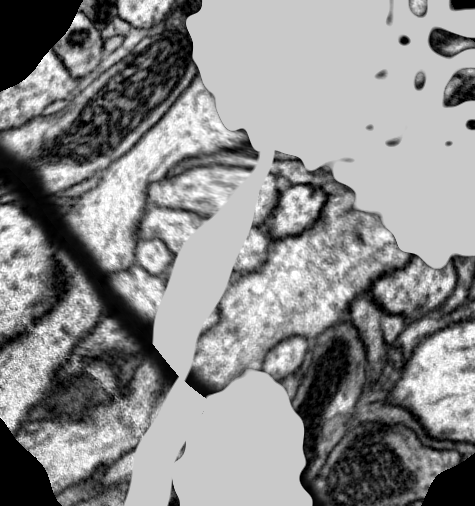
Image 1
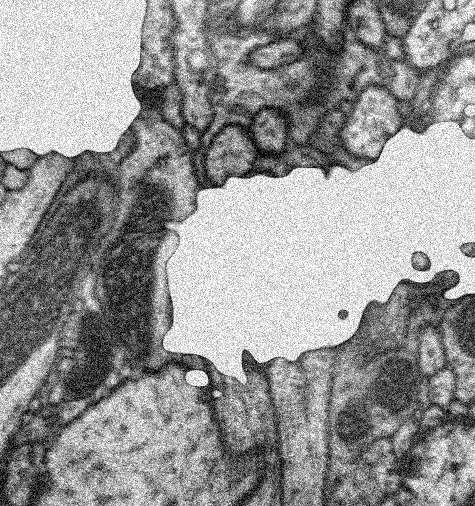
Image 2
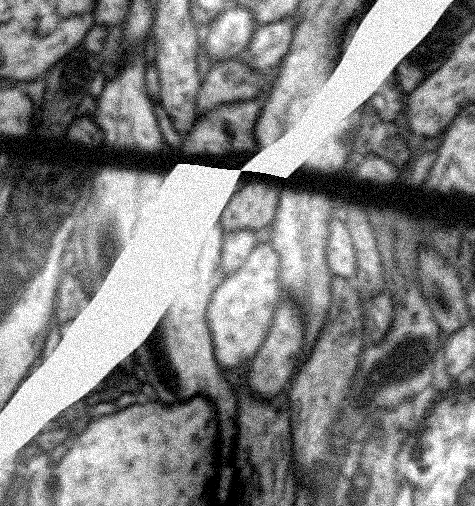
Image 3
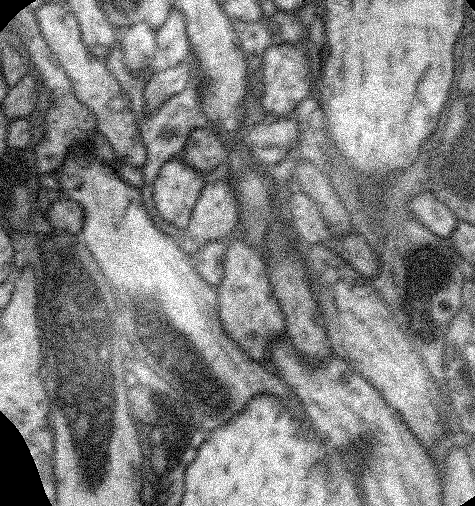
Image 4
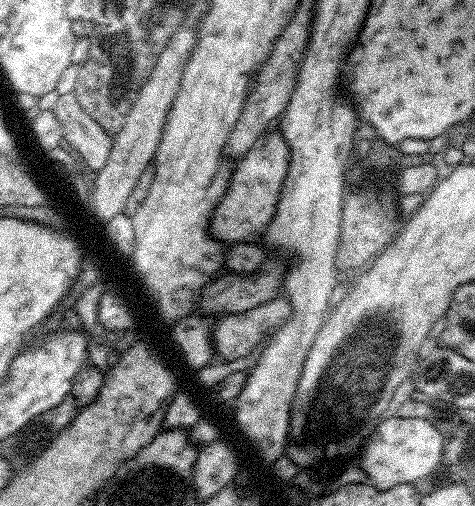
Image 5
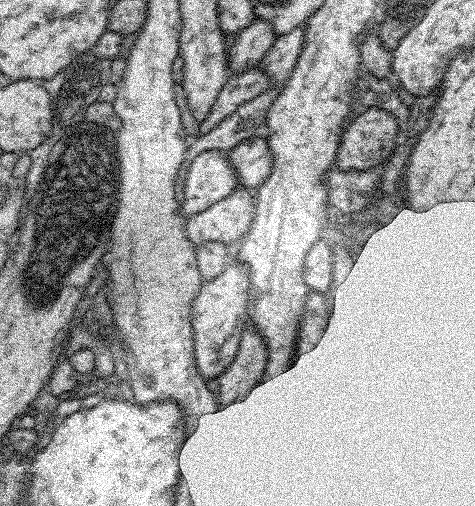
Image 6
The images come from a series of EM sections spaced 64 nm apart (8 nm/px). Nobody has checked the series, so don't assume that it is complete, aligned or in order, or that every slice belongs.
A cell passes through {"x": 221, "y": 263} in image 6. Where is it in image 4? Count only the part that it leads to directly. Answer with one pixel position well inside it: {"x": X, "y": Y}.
{"x": 208, "y": 262}

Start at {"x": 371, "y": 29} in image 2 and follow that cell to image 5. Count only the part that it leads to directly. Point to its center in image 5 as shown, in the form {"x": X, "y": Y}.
{"x": 86, "y": 384}

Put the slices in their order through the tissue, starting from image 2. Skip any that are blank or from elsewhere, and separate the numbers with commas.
2, 4, 3, 6, 1, 5

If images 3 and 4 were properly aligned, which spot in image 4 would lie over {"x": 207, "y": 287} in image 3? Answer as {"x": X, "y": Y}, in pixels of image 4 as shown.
{"x": 211, "y": 309}

